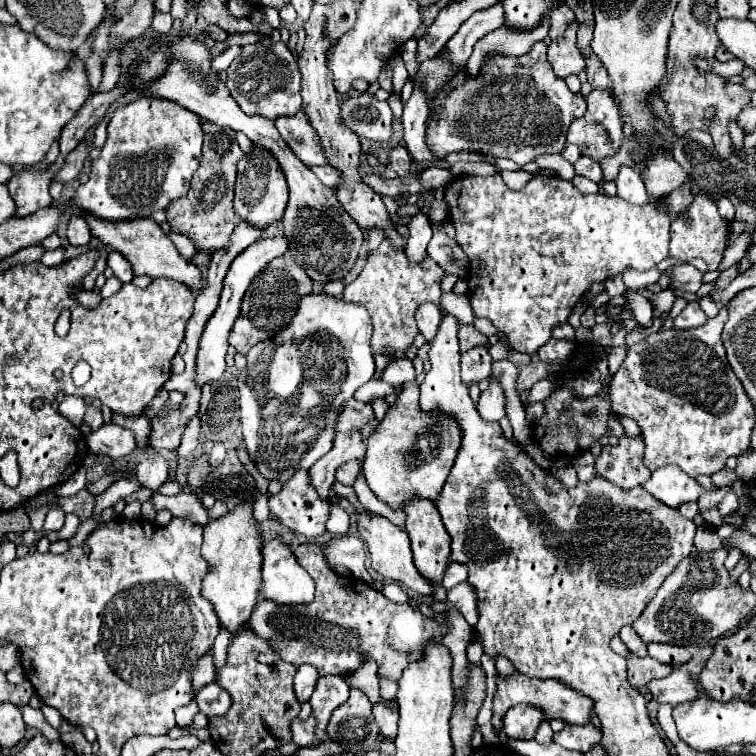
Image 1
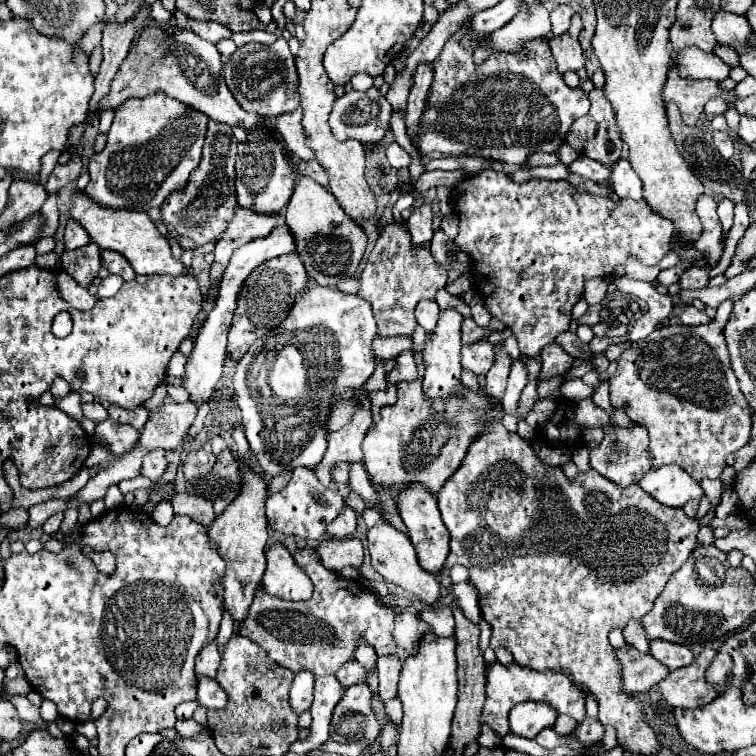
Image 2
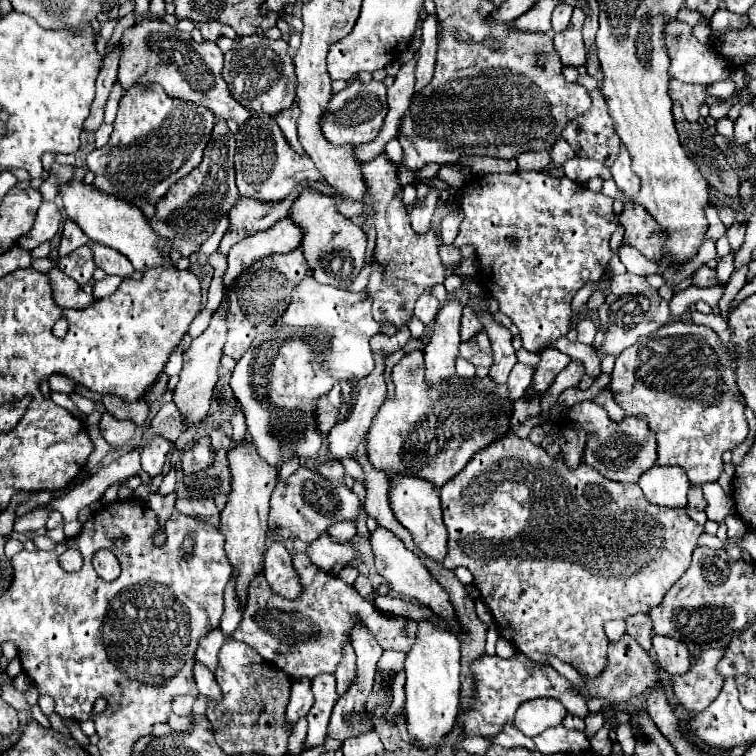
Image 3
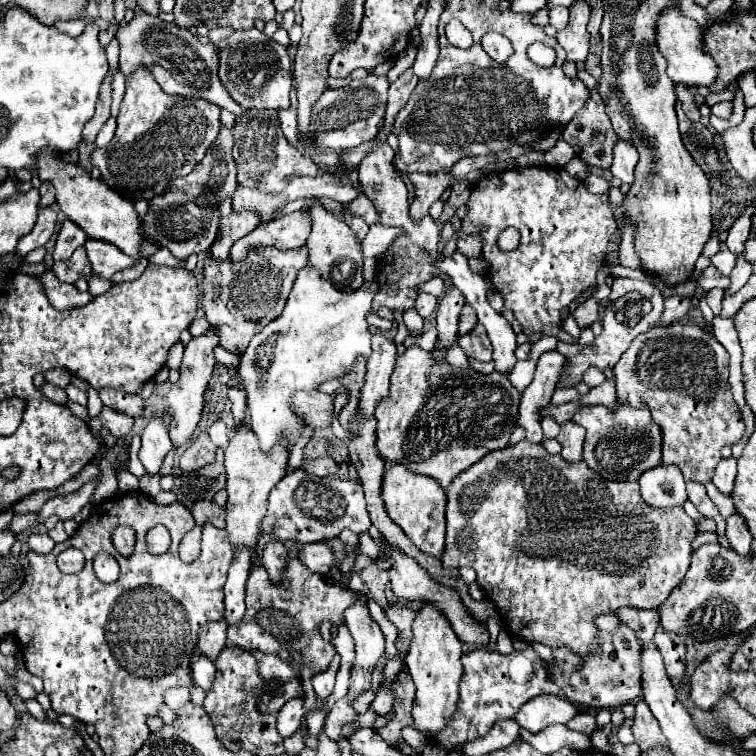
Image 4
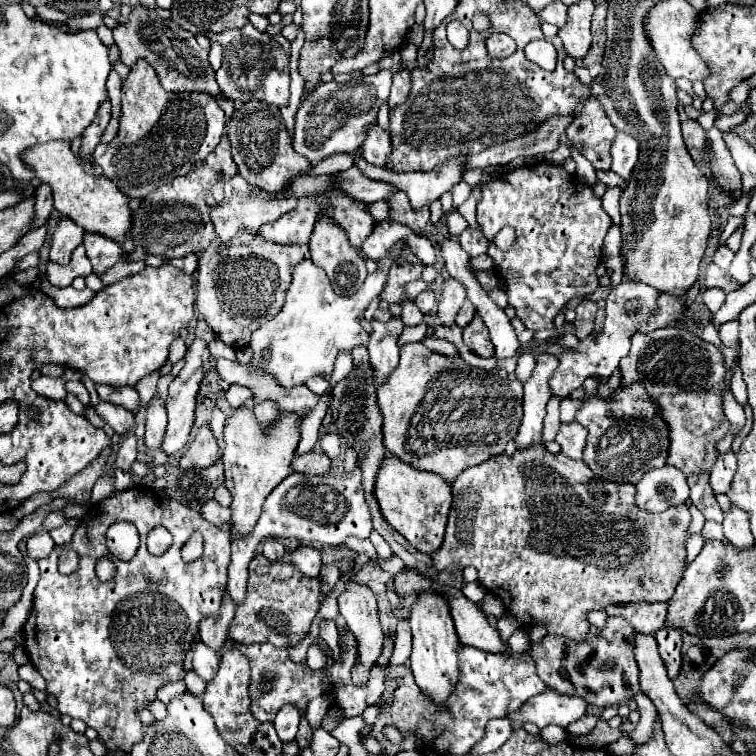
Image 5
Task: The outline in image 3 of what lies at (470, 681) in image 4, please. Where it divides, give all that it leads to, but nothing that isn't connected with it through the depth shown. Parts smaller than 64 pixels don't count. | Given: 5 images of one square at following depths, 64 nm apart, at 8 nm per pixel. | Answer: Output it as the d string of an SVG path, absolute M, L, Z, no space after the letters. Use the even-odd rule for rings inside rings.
M516 654L510 660L502 660L496 656L482 656L474 662L476 674L476 702L472 704L472 710L460 714L460 724L466 730L466 736L494 736L500 734L504 724L512 724L512 718L522 702L534 700L534 698L554 698L558 700L568 714L574 714L578 718L588 716L586 700L582 694L574 690L574 686L560 676L550 664L548 666L536 666L536 662L528 662L528 658L520 658Z

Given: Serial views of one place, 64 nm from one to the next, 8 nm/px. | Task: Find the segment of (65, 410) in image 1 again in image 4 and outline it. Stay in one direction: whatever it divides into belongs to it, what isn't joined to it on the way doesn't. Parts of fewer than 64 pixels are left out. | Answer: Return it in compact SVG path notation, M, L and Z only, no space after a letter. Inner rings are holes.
M44 384L40 390L42 390L50 400L54 400L56 404L62 404L62 406L68 404L68 396L66 396L66 392L64 392L62 388L52 386L52 384Z

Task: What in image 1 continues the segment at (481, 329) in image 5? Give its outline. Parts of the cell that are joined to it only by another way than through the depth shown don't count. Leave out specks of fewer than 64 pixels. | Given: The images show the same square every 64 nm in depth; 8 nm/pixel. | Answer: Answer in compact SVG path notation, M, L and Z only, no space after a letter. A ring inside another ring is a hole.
M478 346L462 354L462 382L466 388L478 384L482 378L490 376L490 356L488 350Z

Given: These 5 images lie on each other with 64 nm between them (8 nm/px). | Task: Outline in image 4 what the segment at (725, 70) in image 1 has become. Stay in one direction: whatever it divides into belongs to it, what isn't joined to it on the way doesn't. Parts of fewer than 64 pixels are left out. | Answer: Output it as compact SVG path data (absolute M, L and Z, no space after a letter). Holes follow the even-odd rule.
M678 6L672 10L664 10L664 14L660 14L658 26L656 26L656 42L658 42L658 50L668 60L668 76L674 82L712 86L712 82L718 76L718 64L710 58L710 54L704 54L704 42L702 42L700 26L694 20L684 18L678 12Z

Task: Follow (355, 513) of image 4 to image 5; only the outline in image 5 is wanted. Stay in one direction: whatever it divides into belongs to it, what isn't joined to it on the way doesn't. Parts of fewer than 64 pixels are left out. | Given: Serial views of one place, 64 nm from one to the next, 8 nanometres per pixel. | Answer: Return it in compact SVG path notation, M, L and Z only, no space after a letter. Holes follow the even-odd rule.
M356 466L354 474L342 476L308 476L300 472L288 474L266 498L262 516L248 536L232 536L232 562L228 566L226 592L234 606L238 608L246 598L246 578L248 564L256 554L258 544L264 538L296 538L300 544L342 544L346 536L368 538L372 532L370 512L364 500L364 490L360 484L360 470Z

